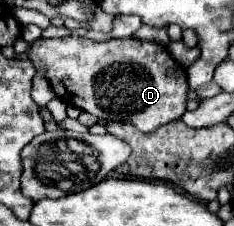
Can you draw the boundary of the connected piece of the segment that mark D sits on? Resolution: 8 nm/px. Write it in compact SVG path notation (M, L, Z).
M63 37L63 39L39 39L27 51L35 69L47 71L47 79L59 99L71 103L87 113L99 117L99 121L125 121L143 133L151 133L157 127L179 119L185 113L187 103L187 75L169 55L169 51L153 41L139 39L109 39L103 43L91 41L87 37Z

